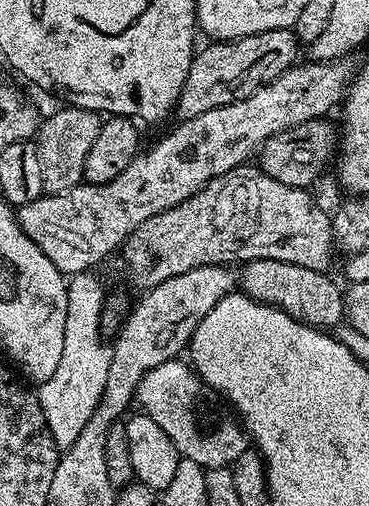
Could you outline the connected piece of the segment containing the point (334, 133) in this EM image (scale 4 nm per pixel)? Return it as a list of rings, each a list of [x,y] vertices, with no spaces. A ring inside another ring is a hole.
[[[333,119],[309,120],[295,128],[284,130],[268,138],[257,153],[256,160],[263,172],[284,186],[309,189],[322,176],[326,167],[331,167],[340,143],[340,132]]]

